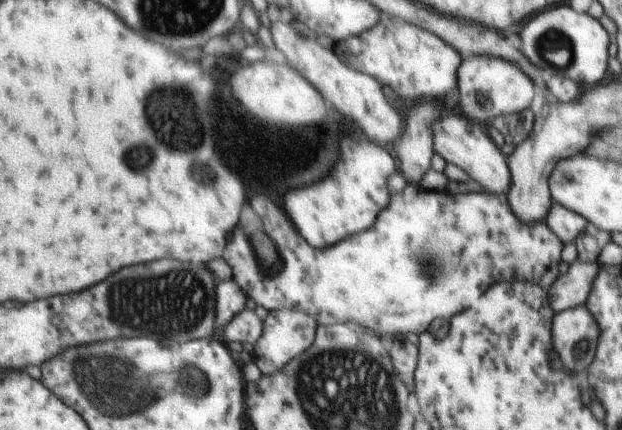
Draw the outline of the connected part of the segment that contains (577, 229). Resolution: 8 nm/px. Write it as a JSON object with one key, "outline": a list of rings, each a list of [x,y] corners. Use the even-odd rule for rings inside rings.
{"outline":[[[552,202],[551,209],[547,213],[544,225],[559,239],[564,247],[586,227],[587,221],[576,212],[568,211],[564,206]]]}

